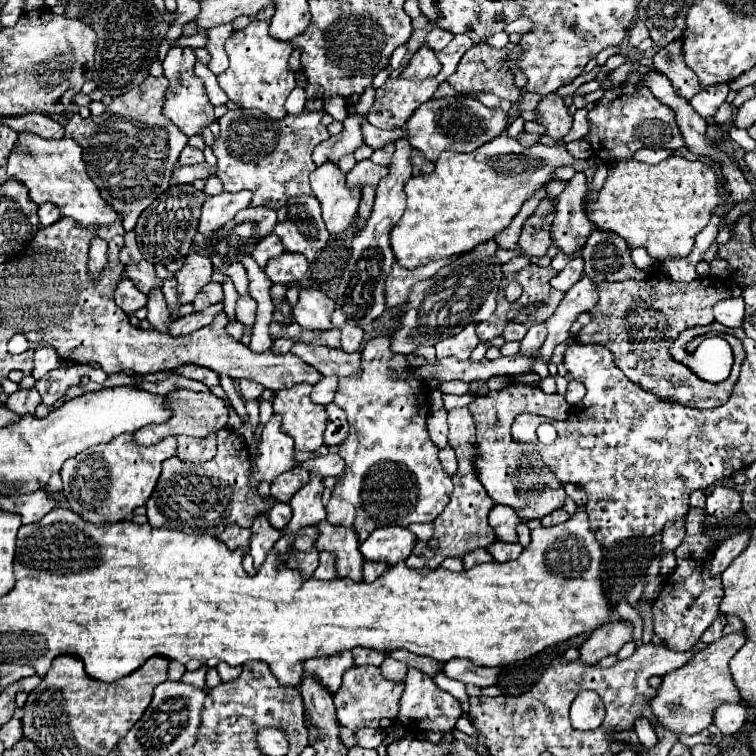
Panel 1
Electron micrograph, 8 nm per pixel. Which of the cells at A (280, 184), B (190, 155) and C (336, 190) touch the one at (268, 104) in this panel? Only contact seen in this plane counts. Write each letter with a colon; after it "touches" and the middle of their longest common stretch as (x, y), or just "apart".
A: touches (263, 112)
B: apart
C: apart

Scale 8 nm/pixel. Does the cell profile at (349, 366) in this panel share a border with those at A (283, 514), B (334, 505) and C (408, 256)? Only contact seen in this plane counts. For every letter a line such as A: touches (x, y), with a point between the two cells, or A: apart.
A: apart
B: touches (360, 371)
C: apart

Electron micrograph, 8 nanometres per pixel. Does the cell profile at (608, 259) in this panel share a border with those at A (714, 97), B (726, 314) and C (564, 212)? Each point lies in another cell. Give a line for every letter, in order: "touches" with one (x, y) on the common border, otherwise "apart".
A: apart
B: apart
C: touches (586, 240)

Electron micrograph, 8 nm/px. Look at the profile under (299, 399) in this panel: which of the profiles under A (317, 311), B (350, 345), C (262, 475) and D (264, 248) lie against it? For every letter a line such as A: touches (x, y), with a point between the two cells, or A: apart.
A: apart
B: apart
C: touches (284, 431)
D: apart

